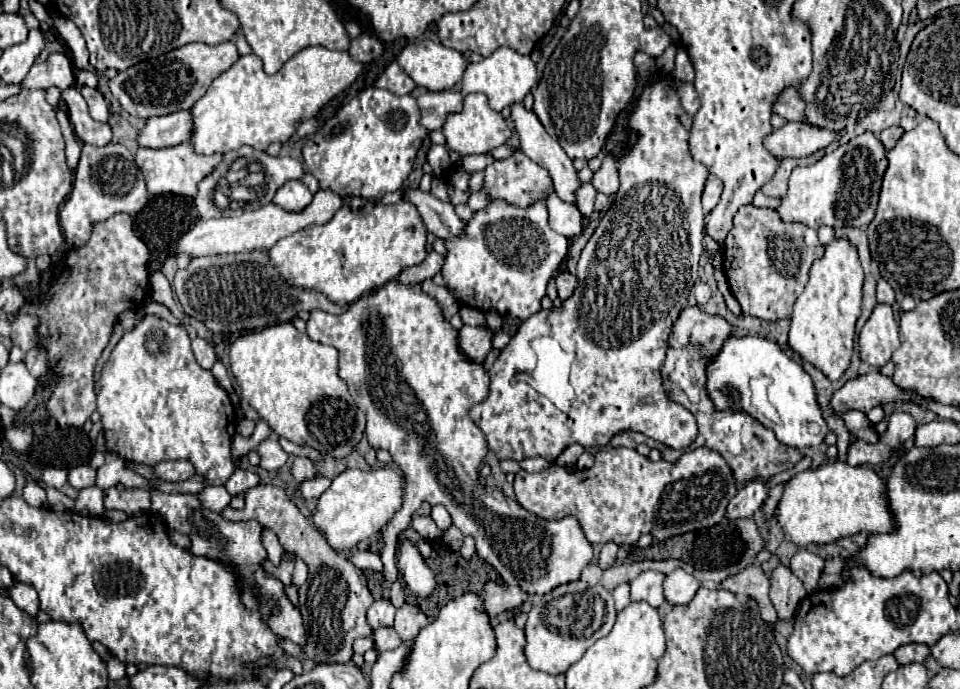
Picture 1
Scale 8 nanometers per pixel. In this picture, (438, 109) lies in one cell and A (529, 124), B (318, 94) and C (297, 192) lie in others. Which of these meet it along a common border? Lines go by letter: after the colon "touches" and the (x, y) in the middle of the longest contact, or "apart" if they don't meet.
A: apart
B: apart
C: apart

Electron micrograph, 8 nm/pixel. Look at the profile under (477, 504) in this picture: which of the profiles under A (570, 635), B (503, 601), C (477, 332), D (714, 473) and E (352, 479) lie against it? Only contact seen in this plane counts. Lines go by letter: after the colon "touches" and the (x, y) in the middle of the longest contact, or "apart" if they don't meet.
A: touches (556, 587)
B: touches (520, 589)
C: touches (464, 351)
D: touches (556, 519)
E: touches (403, 500)

